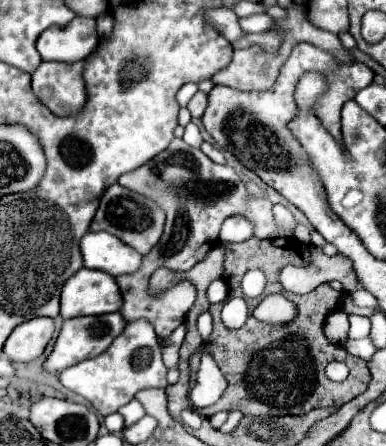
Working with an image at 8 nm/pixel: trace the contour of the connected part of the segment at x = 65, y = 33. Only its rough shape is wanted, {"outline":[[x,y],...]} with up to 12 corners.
{"outline":[[77,16],[37,40],[41,60],[73,64],[95,48],[95,20]]}

